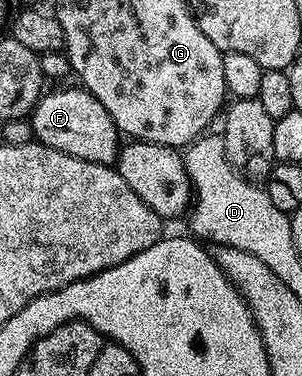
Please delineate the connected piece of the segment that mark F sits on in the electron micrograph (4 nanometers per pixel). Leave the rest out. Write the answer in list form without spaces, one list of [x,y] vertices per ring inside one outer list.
[[[66,87],[55,88],[58,89],[55,93],[43,92],[42,98],[34,104],[34,112],[28,118],[33,140],[88,163],[113,166],[118,159],[120,134],[112,115],[104,111],[104,103],[100,103],[100,99],[93,97],[87,89],[62,88]]]

